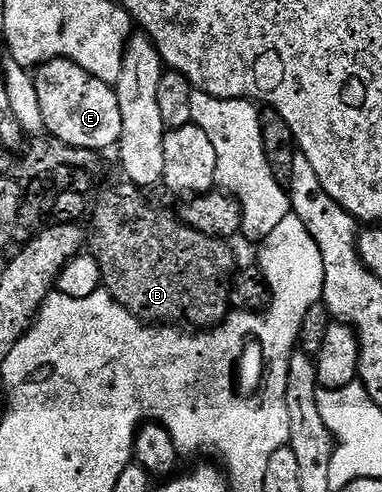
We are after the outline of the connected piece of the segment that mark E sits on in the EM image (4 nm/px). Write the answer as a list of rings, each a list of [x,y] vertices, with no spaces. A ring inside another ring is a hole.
[[[50,60],[48,64],[40,64],[33,77],[44,126],[50,135],[78,148],[114,149],[118,145],[123,133],[121,106],[112,85],[101,82],[101,78],[89,74],[89,70],[71,60]]]

